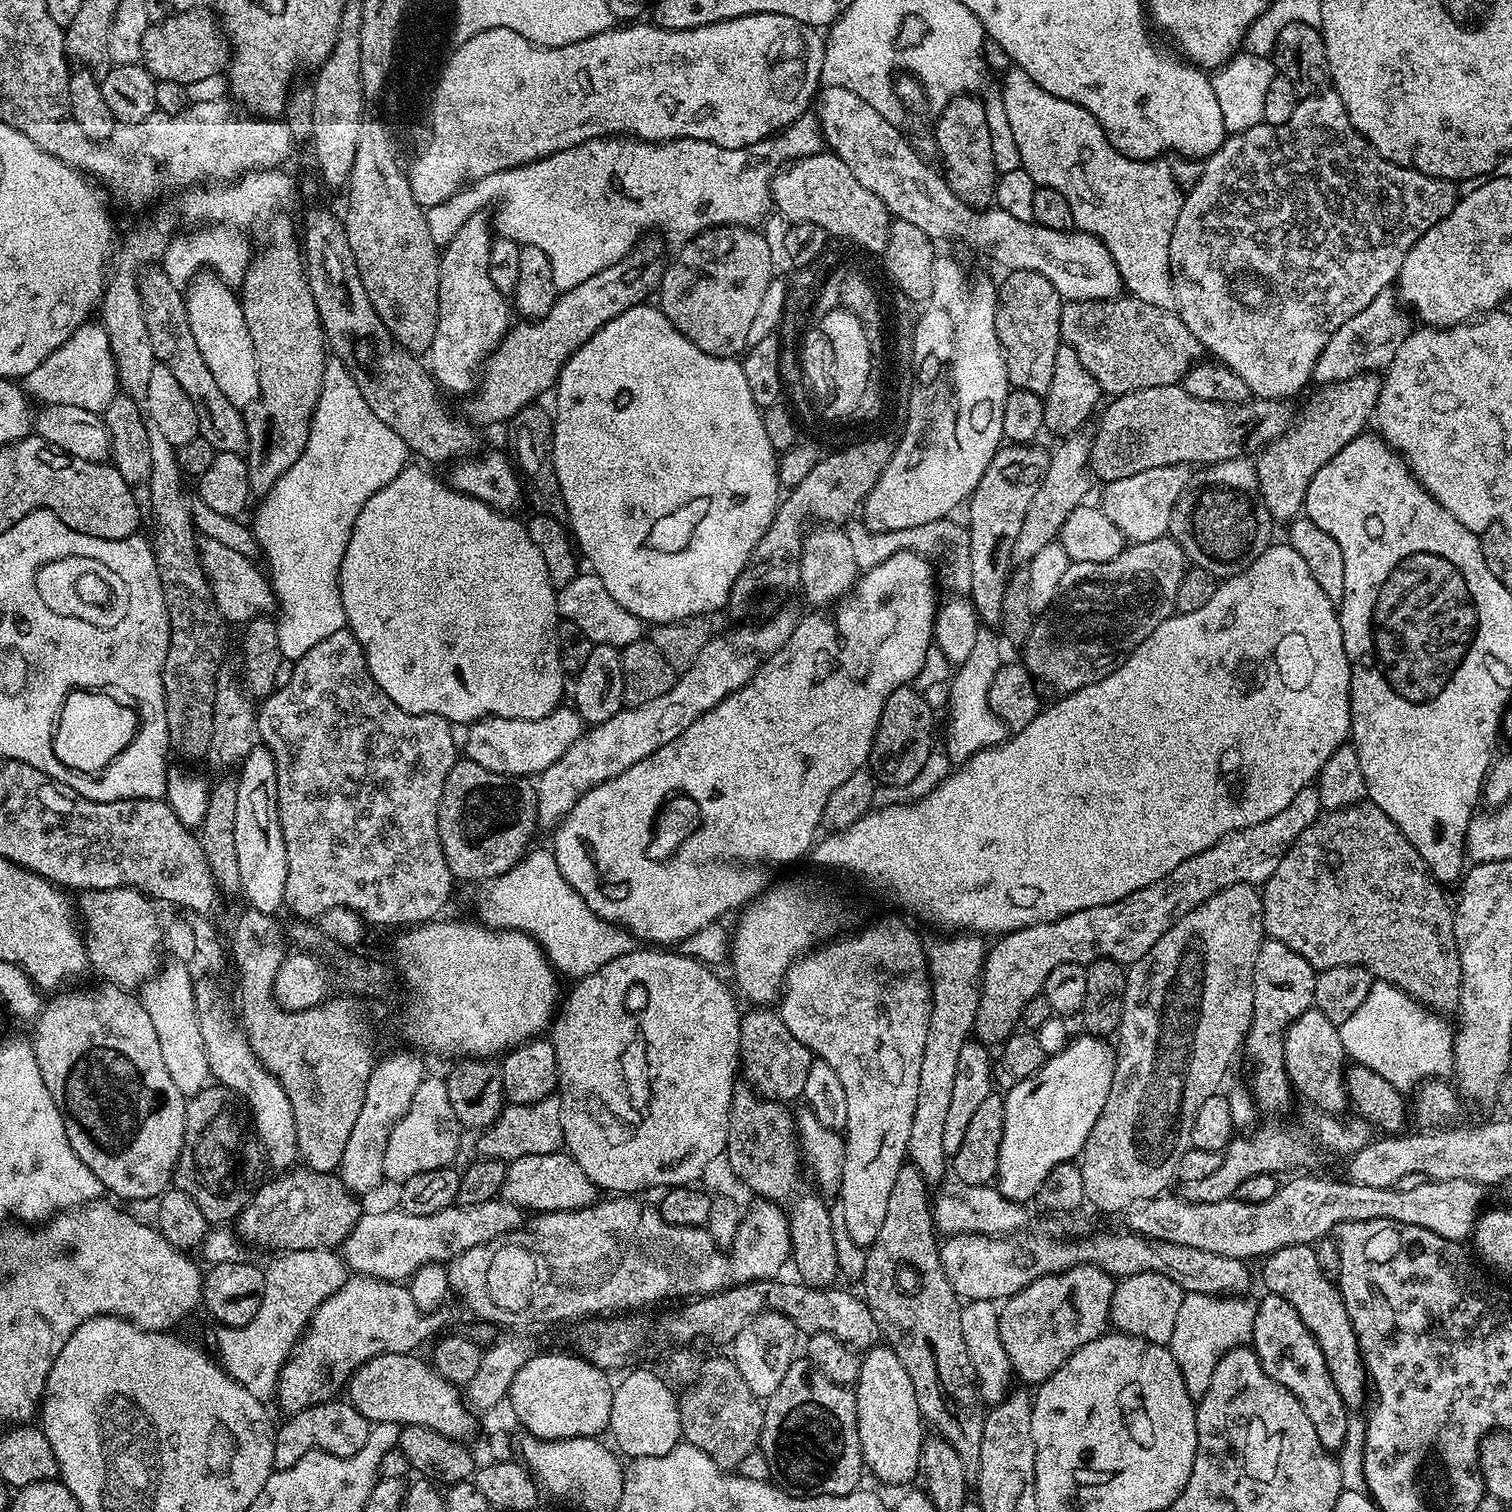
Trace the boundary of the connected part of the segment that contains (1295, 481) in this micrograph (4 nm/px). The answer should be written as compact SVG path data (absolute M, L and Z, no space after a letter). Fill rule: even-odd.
M1363 372L1349 380L1334 382L1317 387L1316 393L1308 400L1308 405L1304 408L1304 413L1297 415L1288 429L1281 434L1277 440L1270 442L1264 448L1260 449L1255 457L1256 477L1262 498L1266 502L1268 512L1273 521L1291 522L1301 515L1306 498L1306 490L1310 490L1310 482L1342 446L1350 446L1354 438L1358 438L1367 428L1367 424L1373 419L1376 403L1380 397L1381 377L1375 372Z

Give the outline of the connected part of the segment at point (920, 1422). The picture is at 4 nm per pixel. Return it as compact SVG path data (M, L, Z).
M873 1346L863 1353L860 1373L854 1385L856 1413L858 1414L858 1438L864 1455L864 1467L873 1472L884 1484L904 1484L921 1471L920 1455L924 1449L926 1421L918 1410L918 1394L914 1394L914 1382L906 1374L906 1366L898 1362L898 1354L887 1346Z

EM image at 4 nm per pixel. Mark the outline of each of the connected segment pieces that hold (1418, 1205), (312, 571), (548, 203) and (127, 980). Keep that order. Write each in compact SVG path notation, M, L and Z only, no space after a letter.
M1296 1174L1289 1184L1281 1183L1276 1189L1274 1198L1267 1202L1242 1202L1238 1199L1222 1202L1190 1202L1183 1195L1161 1194L1143 1201L1127 1213L1127 1227L1140 1236L1149 1236L1155 1240L1178 1242L1182 1246L1194 1246L1198 1250L1210 1250L1210 1254L1222 1254L1235 1260L1252 1262L1252 1259L1263 1258L1272 1252L1282 1250L1291 1244L1315 1245L1333 1230L1346 1222L1362 1220L1389 1220L1402 1222L1406 1226L1422 1226L1447 1240L1464 1242L1473 1235L1476 1221L1482 1211L1480 1203L1484 1200L1485 1189L1470 1180L1430 1180L1425 1179L1422 1186L1410 1190L1401 1188L1383 1188L1382 1186L1362 1186L1354 1184L1347 1178L1341 1180L1323 1180L1320 1176Z
M329 359L324 365L324 385L312 415L312 425L306 446L286 474L274 482L274 486L263 497L256 517L250 527L256 536L259 551L268 559L266 575L272 582L272 593L276 595L279 615L284 615L284 624L278 627L280 654L285 660L298 661L306 650L318 646L322 638L345 631L348 619L340 597L340 567L354 522L362 506L382 486L389 484L403 468L409 467L410 453L406 442L366 406L358 386L352 383L352 374L341 360Z
M805 114L799 120L792 123L790 127L784 129L783 132L777 132L775 136L757 144L752 144L748 148L723 148L722 146L714 146L705 140L695 140L685 136L681 136L679 140L665 140L660 143L635 138L591 140L585 144L567 148L564 152L555 152L552 156L544 156L541 160L535 160L533 164L525 164L523 168L511 168L505 172L490 174L486 178L475 181L457 192L455 197L448 201L446 208L447 211L476 214L483 209L480 208L483 204L494 203L497 196L500 199L500 205L496 208L496 220L494 216L495 231L499 235L516 241L521 246L525 244L538 246L538 250L542 250L542 254L546 254L546 258L550 258L550 266L554 270L554 282L556 283L557 293L569 292L574 282L579 282L586 278L594 278L594 274L598 274L598 270L606 270L606 266L614 266L627 252L635 248L637 240L641 239L649 230L659 230L669 241L672 239L676 240L675 242L683 242L692 239L699 232L705 232L708 228L716 228L719 224L755 225L757 223L755 220L758 219L757 221L759 221L769 211L767 208L770 208L773 176L789 162L801 160L807 156L814 156L825 147L824 136L820 132L819 123L813 117L811 120L810 117L811 115Z
M137 888L91 889L81 891L79 896L78 916L84 927L82 935L89 965L97 968L107 983L125 990L139 989L157 975L165 929L152 909L153 901Z

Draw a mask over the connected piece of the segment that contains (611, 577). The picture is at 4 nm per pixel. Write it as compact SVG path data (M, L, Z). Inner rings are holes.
M645 302L634 306L630 310L618 314L618 318L614 318L610 322L603 324L578 351L572 353L572 357L564 364L564 369L560 371L560 376L556 379L554 385L556 408L554 407L554 419L552 421L552 437L554 438L552 457L554 458L554 474L558 474L558 486L562 490L562 498L566 498L566 510L568 511L566 524L570 529L571 535L574 537L574 544L578 549L579 555L583 559L585 556L588 559L589 566L592 567L589 568L591 575L598 577L602 582L602 586L606 586L606 590L610 590L610 595L614 598L614 602L618 602L618 606L626 606L626 610L630 610L630 614L634 614L640 621L655 626L657 624L678 622L691 616L708 616L709 614L713 614L712 612L718 611L719 608L721 611L727 605L728 595L732 593L732 587L738 578L738 574L742 574L742 570L748 565L748 559L754 550L754 546L758 546L762 534L766 534L770 522L776 516L776 510L779 508L782 499L782 485L777 472L778 453L776 449L770 446L770 438L766 438L764 413L754 402L754 397L750 395L750 386L746 383L743 363L739 359L730 356L711 356L702 350L698 350L698 346L694 346L694 342L690 342L685 338L664 317L659 307L652 305L651 308L650 305L651 303Z

